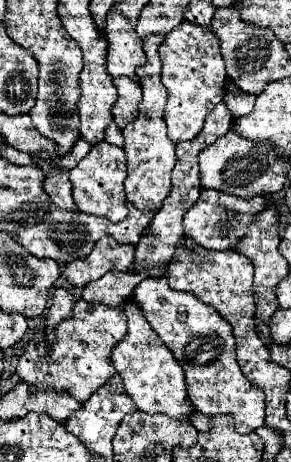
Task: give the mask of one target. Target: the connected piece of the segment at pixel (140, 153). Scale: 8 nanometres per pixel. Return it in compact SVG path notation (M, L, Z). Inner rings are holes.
M147 35L143 39L143 49L147 55L145 65L137 69L139 87L143 89L143 99L139 103L139 115L131 121L125 129L125 155L127 155L127 179L125 179L125 193L127 201L133 203L139 211L157 211L163 199L171 191L171 171L175 167L175 143L167 137L167 127L163 119L167 91L161 83L161 59L159 59L159 45L163 43L165 35Z

